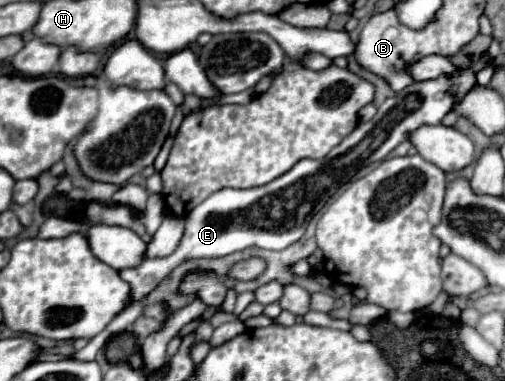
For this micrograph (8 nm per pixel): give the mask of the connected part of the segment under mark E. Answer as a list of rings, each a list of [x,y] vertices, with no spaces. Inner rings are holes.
[[[458,69],[452,77],[438,77],[434,81],[420,81],[420,83],[412,83],[410,87],[406,87],[404,91],[400,91],[400,95],[394,95],[390,99],[386,99],[380,107],[378,113],[374,115],[374,119],[360,123],[340,145],[336,145],[326,157],[322,159],[300,159],[290,171],[286,171],[284,175],[276,177],[274,181],[262,185],[262,187],[254,187],[254,189],[220,189],[216,193],[212,193],[206,201],[202,201],[200,205],[196,205],[188,215],[186,215],[186,229],[184,229],[184,237],[178,245],[178,249],[164,259],[144,259],[138,267],[130,267],[120,271],[120,277],[124,281],[130,283],[132,293],[134,293],[134,301],[146,297],[152,289],[156,289],[156,285],[182,261],[186,259],[200,259],[200,257],[224,257],[236,251],[242,251],[246,247],[260,247],[260,249],[286,249],[288,245],[296,243],[304,231],[306,225],[310,223],[310,219],[324,207],[324,203],[338,191],[340,185],[348,183],[362,167],[368,167],[370,163],[382,161],[384,157],[388,157],[388,153],[400,145],[402,141],[408,139],[410,133],[414,133],[418,127],[422,125],[438,125],[442,121],[442,117],[452,109],[452,105],[470,89],[470,85],[476,83],[474,71],[472,69]]]

